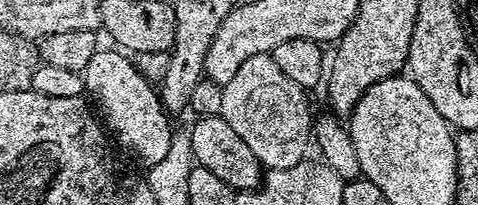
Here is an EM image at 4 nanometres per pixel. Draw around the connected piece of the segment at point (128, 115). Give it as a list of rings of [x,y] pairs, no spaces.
[[[99,49],[92,61],[88,61],[84,72],[84,87],[88,95],[90,91],[89,98],[96,107],[98,102],[101,122],[113,142],[123,152],[126,150],[136,162],[143,163],[143,168],[148,169],[156,165],[156,161],[164,161],[168,154],[172,119],[162,103],[159,88],[142,74],[129,54],[113,50]]]

